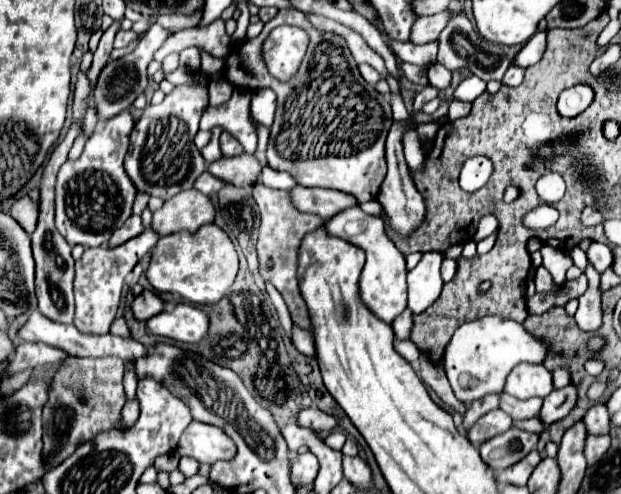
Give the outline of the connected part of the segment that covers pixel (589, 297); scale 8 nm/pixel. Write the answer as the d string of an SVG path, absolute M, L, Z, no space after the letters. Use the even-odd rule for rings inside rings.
M588 264L586 276L588 276L589 287L582 297L578 298L579 305L574 319L578 322L579 328L588 331L601 327L603 312L600 310L600 290L598 290L600 274L596 272L596 268L592 268L592 264Z

